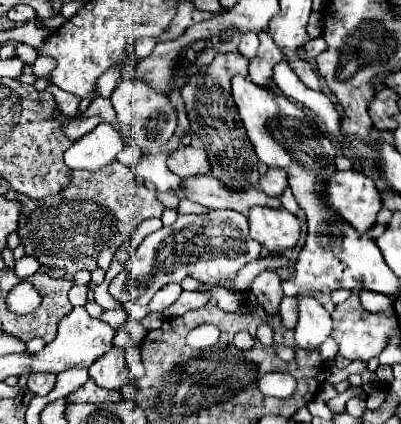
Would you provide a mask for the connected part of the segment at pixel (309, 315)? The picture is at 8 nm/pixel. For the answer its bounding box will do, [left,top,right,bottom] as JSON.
[296,295,332,349]

